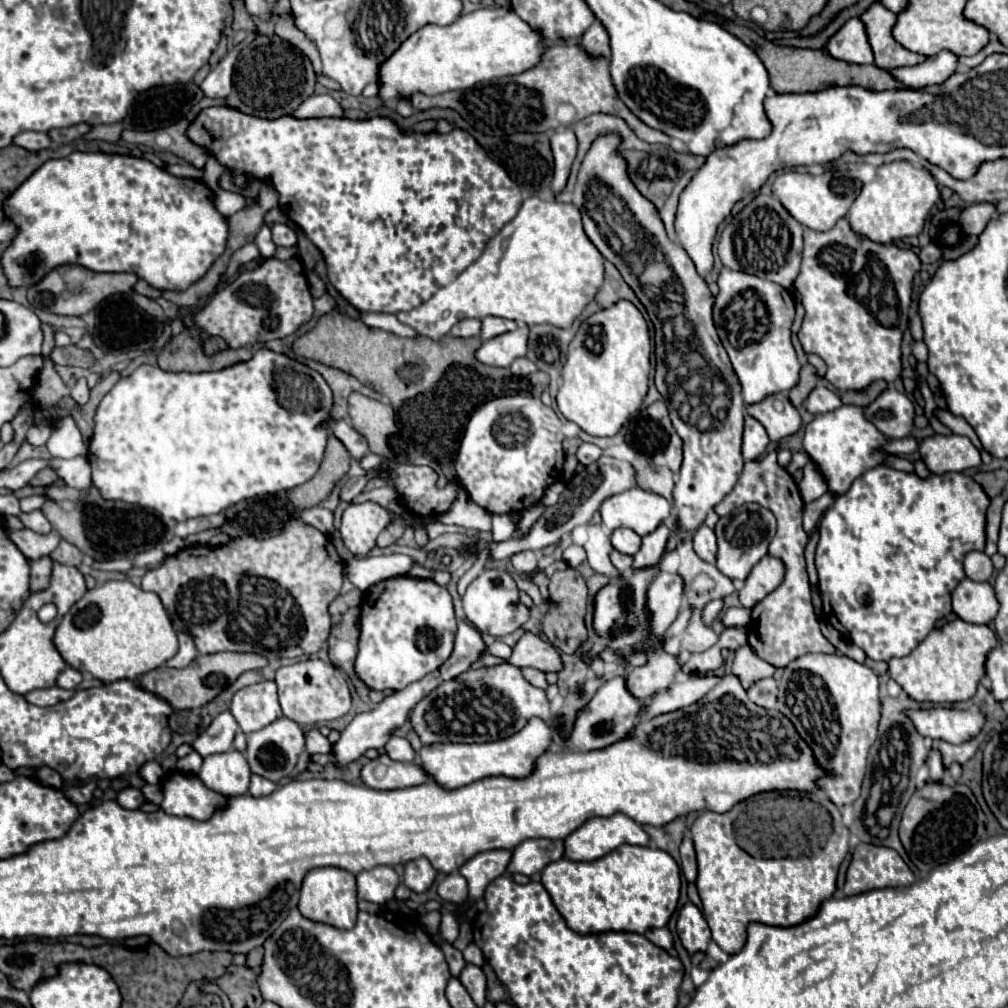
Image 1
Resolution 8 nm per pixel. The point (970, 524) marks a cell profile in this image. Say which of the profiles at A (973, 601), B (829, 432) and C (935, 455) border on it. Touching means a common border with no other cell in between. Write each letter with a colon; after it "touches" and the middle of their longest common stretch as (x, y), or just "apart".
A: touches (952, 592)
B: touches (858, 477)
C: touches (947, 473)

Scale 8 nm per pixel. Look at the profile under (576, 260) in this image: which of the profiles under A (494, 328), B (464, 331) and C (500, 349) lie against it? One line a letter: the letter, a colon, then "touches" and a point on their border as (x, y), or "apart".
A: touches (501, 317)
B: touches (463, 319)
C: touches (525, 324)

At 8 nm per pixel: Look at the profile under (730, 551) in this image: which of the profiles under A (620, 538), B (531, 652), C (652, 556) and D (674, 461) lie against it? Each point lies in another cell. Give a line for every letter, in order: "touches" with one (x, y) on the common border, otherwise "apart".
A: apart
B: apart
C: apart
D: apart

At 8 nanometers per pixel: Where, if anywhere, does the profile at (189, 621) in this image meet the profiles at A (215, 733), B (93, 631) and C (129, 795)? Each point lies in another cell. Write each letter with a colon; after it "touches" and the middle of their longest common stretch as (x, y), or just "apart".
A: apart
B: touches (162, 605)
C: apart

